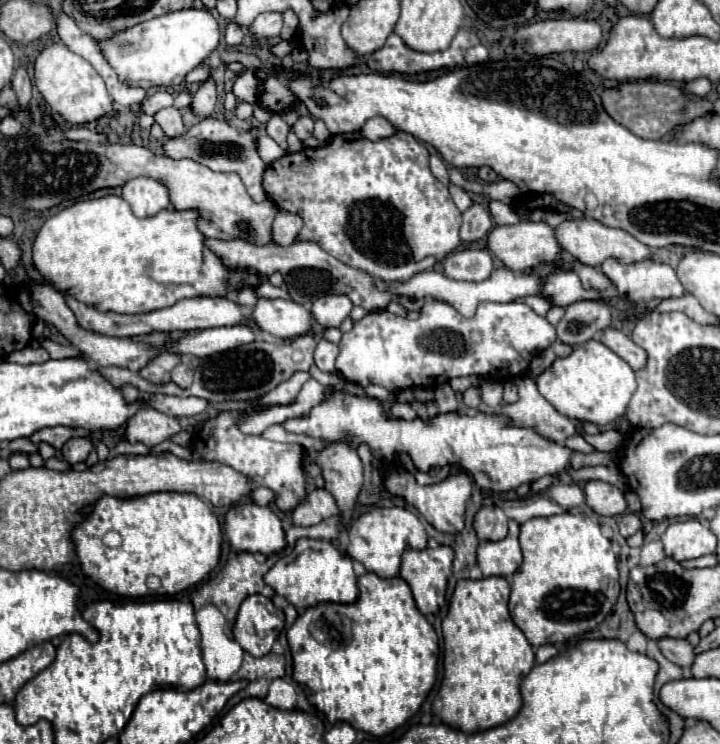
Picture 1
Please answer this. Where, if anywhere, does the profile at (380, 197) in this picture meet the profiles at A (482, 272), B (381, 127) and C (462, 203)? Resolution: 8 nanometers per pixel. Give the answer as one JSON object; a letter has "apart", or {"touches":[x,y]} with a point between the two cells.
{"A":{"touches":[452,251]},"B":{"touches":[377,139]},"C":{"touches":[452,199]}}

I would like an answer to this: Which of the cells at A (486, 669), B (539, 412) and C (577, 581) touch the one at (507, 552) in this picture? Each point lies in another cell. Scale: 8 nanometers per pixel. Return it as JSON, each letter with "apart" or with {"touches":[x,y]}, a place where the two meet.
{"A":{"touches":[496,575]},"B":"apart","C":{"touches":[521,553]}}

